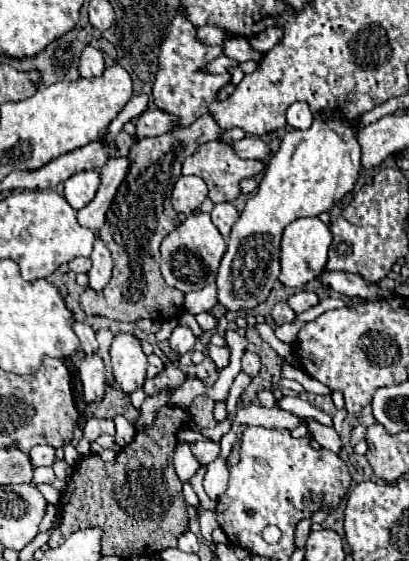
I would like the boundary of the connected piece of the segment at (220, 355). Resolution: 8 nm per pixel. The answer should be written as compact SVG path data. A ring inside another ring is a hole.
M209 344L207 353L218 369L221 370L228 365L230 357L230 348L228 346L216 347L215 345Z

